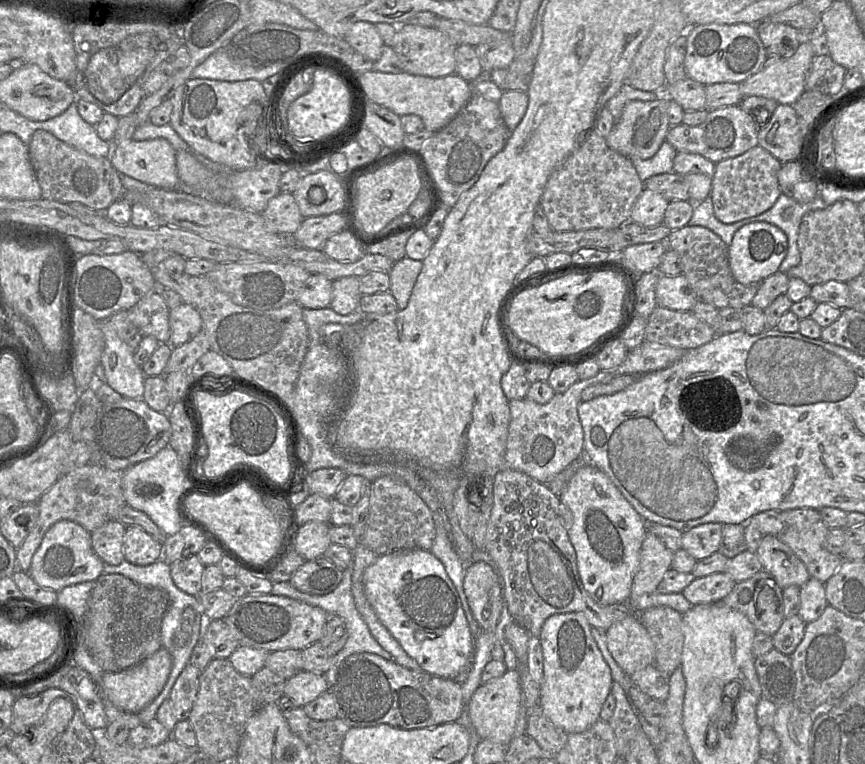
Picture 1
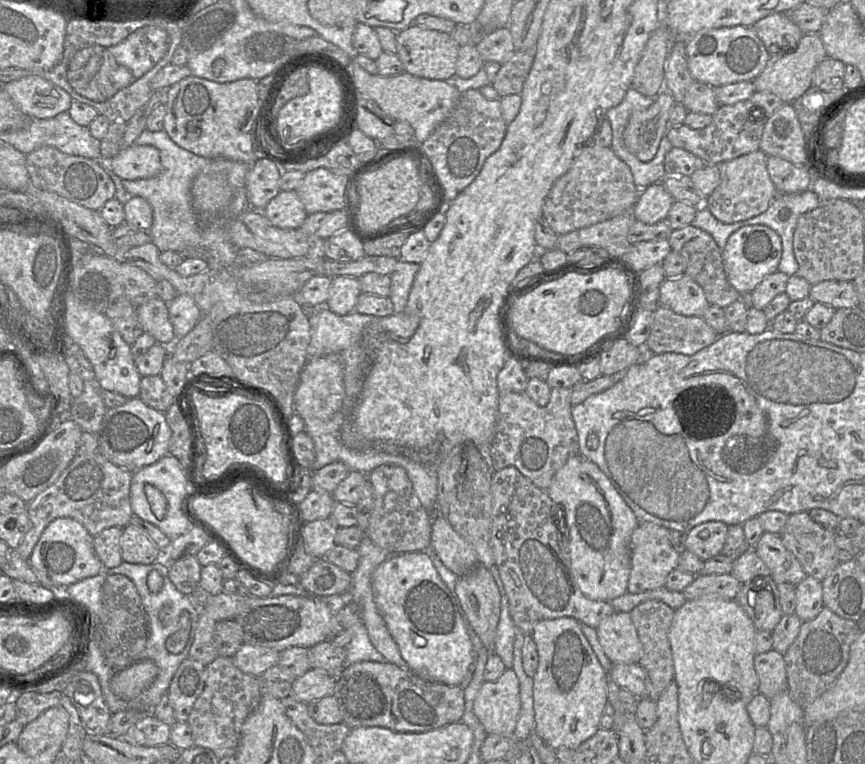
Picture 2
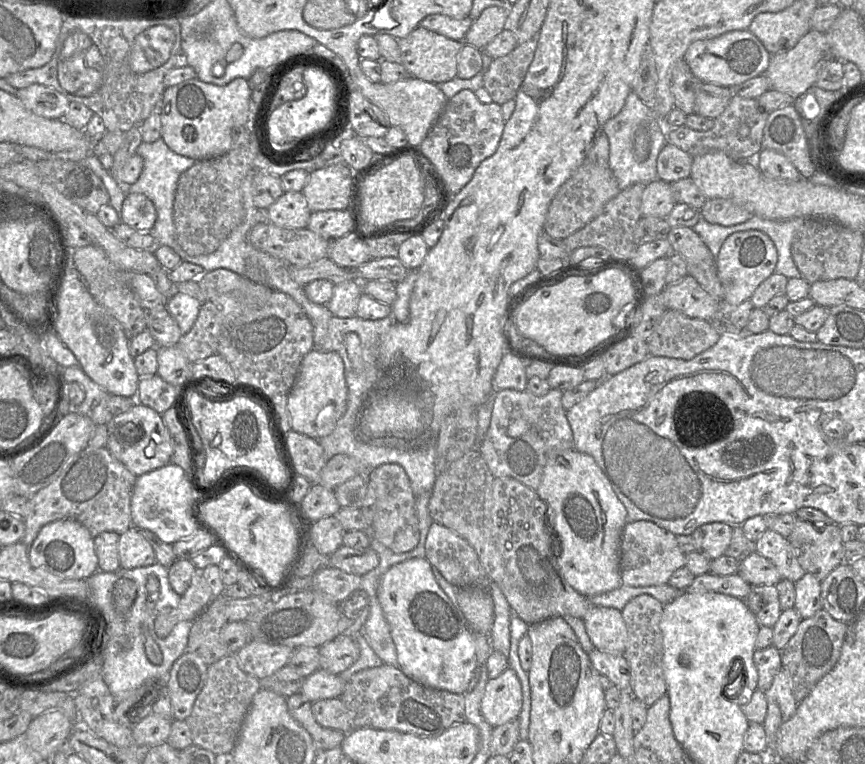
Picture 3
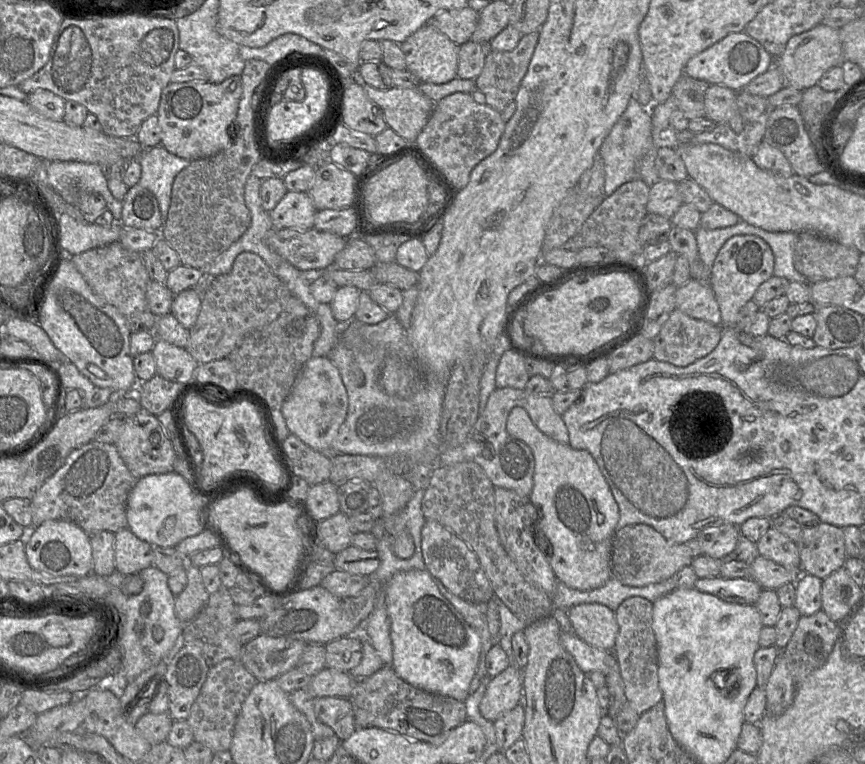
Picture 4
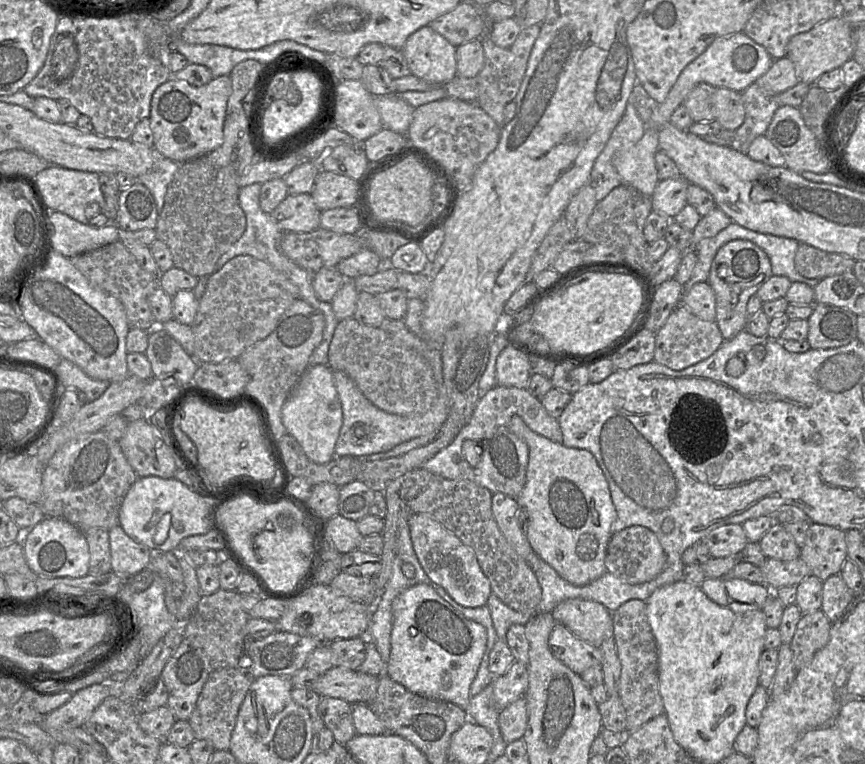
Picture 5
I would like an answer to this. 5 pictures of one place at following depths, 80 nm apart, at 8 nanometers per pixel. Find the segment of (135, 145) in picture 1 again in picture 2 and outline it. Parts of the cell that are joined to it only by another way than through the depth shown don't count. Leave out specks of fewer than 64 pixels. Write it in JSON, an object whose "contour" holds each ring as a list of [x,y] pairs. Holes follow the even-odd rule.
{"contour":[[[150,145],[122,148],[109,167],[122,180],[152,178],[161,171],[160,153]]]}

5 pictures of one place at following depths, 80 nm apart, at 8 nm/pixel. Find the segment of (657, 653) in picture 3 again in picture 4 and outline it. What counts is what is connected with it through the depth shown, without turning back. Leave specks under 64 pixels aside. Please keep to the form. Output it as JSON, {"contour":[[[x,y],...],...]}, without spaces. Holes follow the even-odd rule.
{"contour":[[[637,596],[624,600],[615,611],[619,630],[613,654],[619,664],[628,704],[640,716],[663,701],[663,694],[659,687],[658,646],[652,628],[652,616],[653,603]]]}

